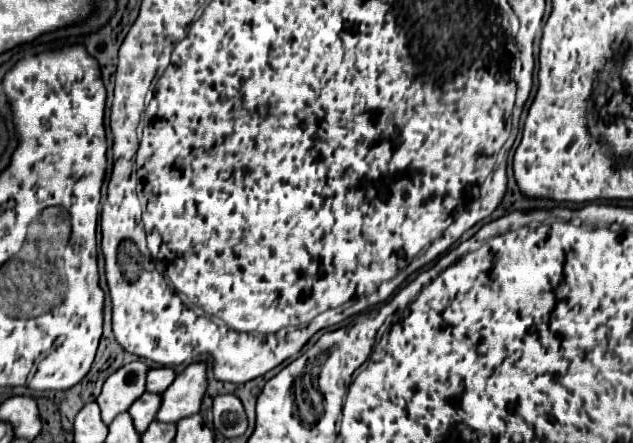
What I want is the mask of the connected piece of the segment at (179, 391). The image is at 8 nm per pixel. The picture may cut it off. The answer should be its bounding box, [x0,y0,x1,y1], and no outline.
[156,362,208,422]

